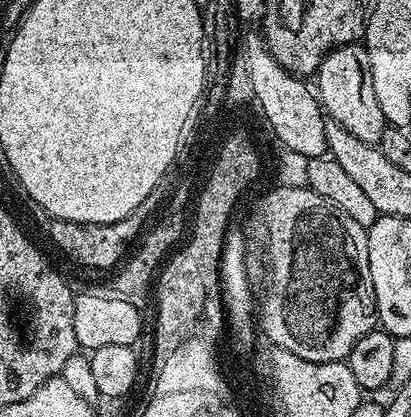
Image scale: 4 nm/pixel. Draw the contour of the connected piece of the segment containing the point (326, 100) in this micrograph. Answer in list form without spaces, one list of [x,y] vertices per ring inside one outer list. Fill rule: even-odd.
[[[348,44],[330,50],[321,60],[318,78],[317,97],[330,121],[341,124],[341,128],[357,136],[357,140],[378,146],[388,124],[381,112],[381,104],[377,104],[377,92],[373,92],[373,72],[366,45]]]

